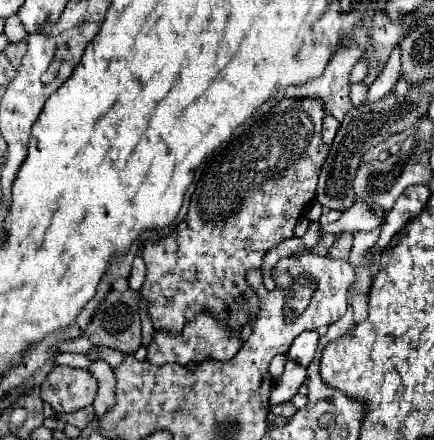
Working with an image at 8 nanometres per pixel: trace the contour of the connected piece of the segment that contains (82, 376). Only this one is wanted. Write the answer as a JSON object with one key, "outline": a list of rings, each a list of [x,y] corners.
{"outline":[[[53,367],[41,387],[41,397],[57,415],[75,413],[93,403],[97,393],[95,377],[85,369]]]}

